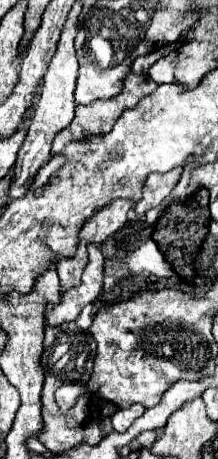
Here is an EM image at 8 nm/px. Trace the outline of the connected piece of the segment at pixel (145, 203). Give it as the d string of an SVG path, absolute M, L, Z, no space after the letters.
M175 168L167 174L151 174L143 186L143 198L133 206L137 214L145 214L147 210L163 204L163 200L171 194L173 186L179 182L183 168Z

